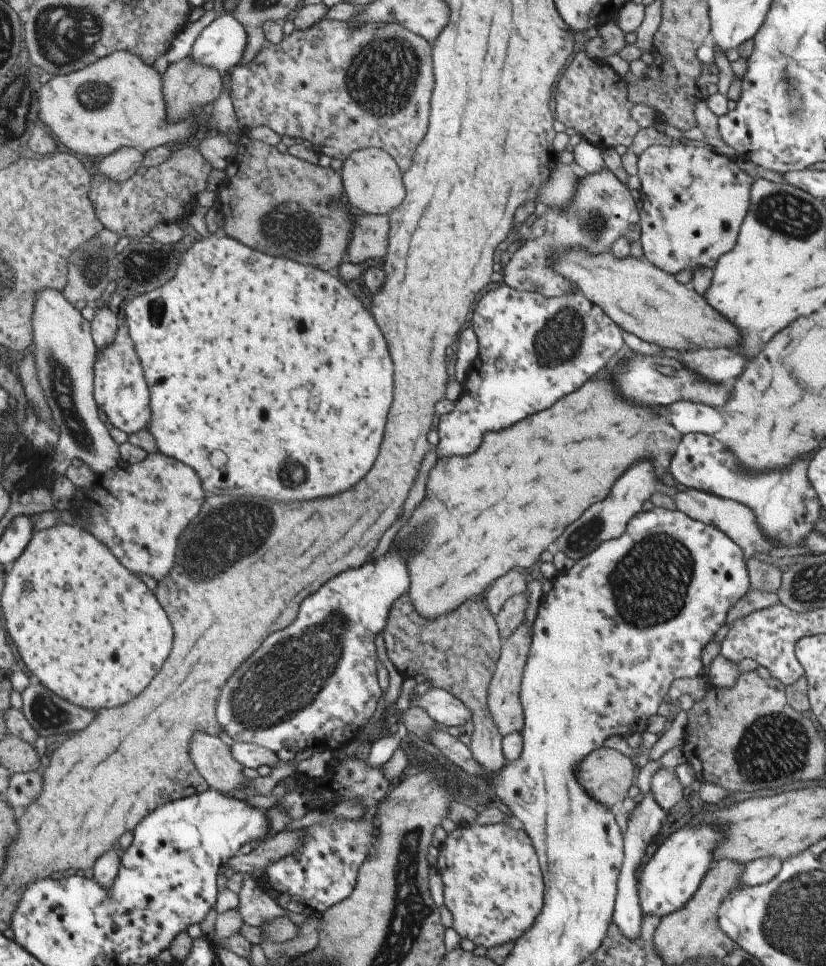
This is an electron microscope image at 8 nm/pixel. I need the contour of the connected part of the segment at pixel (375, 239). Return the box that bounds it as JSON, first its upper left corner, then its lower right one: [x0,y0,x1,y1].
[346,213,389,265]

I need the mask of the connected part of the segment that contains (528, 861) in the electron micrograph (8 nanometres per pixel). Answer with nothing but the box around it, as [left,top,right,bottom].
[434,823,544,949]

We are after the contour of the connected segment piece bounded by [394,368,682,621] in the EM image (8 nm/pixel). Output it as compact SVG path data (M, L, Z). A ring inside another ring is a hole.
M611 368L602 373L606 380L588 380L576 392L560 398L552 408L538 412L514 426L486 434L482 444L470 456L440 458L428 474L426 498L412 512L404 530L396 534L396 544L406 548L406 538L424 532L420 548L410 546L410 590L408 596L414 613L434 621L456 611L464 602L482 598L489 587L508 570L530 569L540 554L582 516L586 508L604 500L618 476L636 460L650 458L656 474L668 472L670 458L682 438L668 418L652 414L644 406L624 402L614 394L608 378Z

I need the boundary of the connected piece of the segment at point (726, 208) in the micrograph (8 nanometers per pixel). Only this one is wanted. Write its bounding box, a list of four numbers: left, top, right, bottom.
[637,141,754,276]

